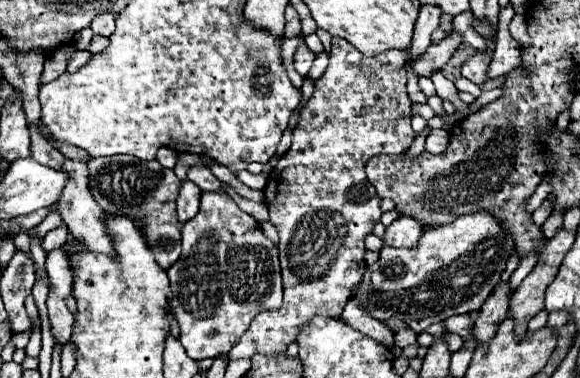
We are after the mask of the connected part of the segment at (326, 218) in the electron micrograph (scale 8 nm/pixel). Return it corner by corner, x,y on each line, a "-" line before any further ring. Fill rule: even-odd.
451,31
443,41
431,43
425,53
413,57
411,53
385,51
375,59
355,51
345,39
333,37
333,49
325,75
315,83
315,93
309,103
299,109
299,125
293,131
293,145
279,159
275,169
267,177
265,203
271,213
271,223
279,231
279,259
283,271
283,305
273,311
259,313
249,331
241,335
239,343
229,351
229,359
251,359
253,355
273,355
285,351
297,333
313,317
339,317
345,303
353,297
355,287
361,283
367,269
365,263
365,237
373,231
373,225
381,219
381,197
365,175
365,163
373,155
399,155
405,153
415,141
415,131
409,119
407,97
407,63
417,77
431,77
439,71
451,55
459,49
463,37

